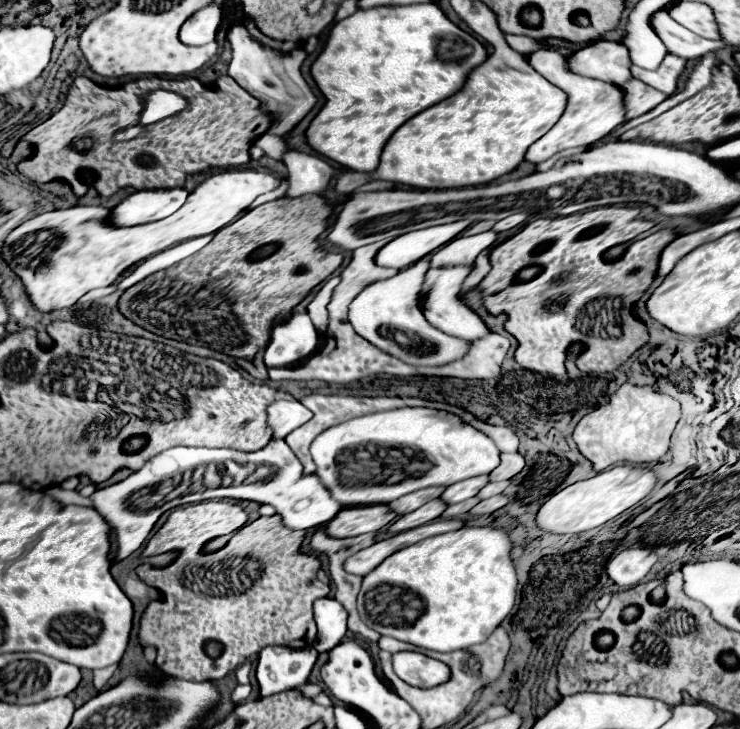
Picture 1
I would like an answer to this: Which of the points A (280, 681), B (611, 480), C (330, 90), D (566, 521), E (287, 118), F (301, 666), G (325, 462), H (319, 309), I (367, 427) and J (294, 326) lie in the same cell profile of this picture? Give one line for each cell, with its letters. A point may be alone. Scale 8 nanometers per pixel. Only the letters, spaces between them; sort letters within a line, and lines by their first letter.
A F
B D
C
E
G I
H
J

